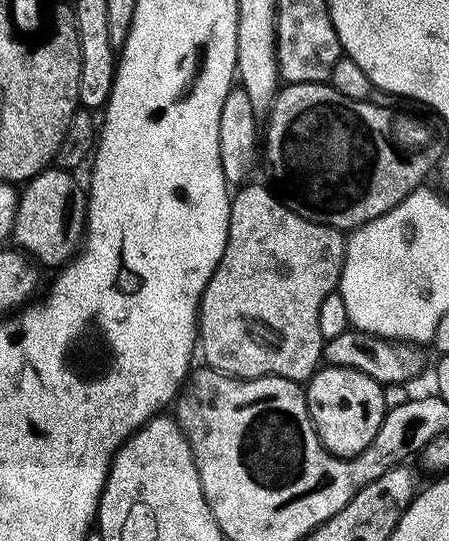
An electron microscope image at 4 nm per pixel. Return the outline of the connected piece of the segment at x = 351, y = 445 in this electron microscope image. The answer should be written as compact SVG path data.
M325 365L309 378L304 388L307 409L328 451L333 455L352 457L373 443L375 433L379 433L379 425L387 410L385 395L381 391L384 391L382 384L346 367Z

